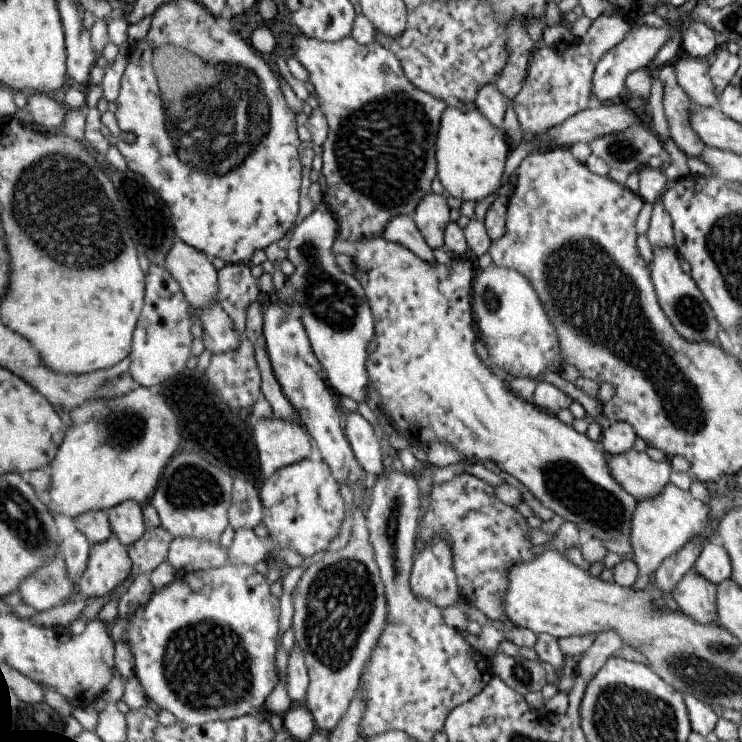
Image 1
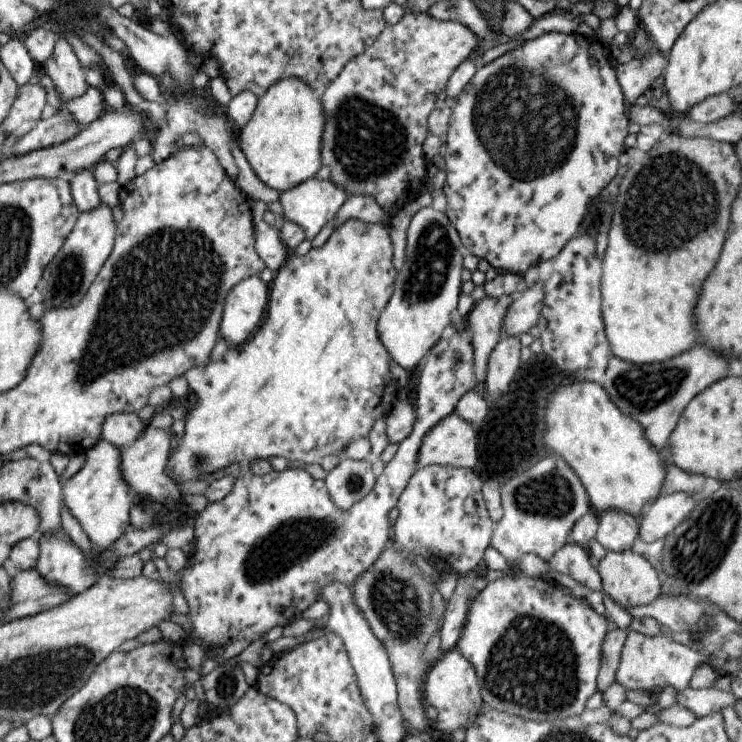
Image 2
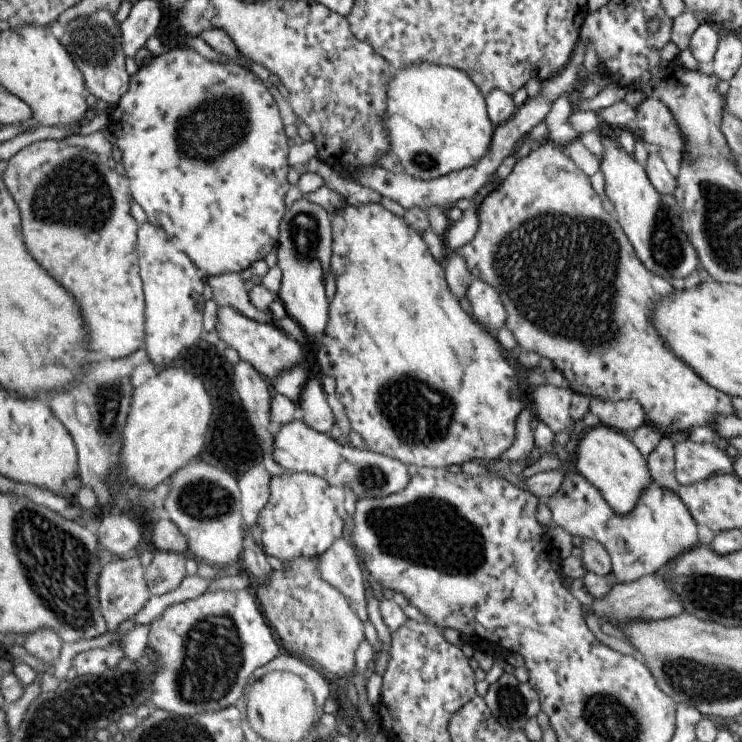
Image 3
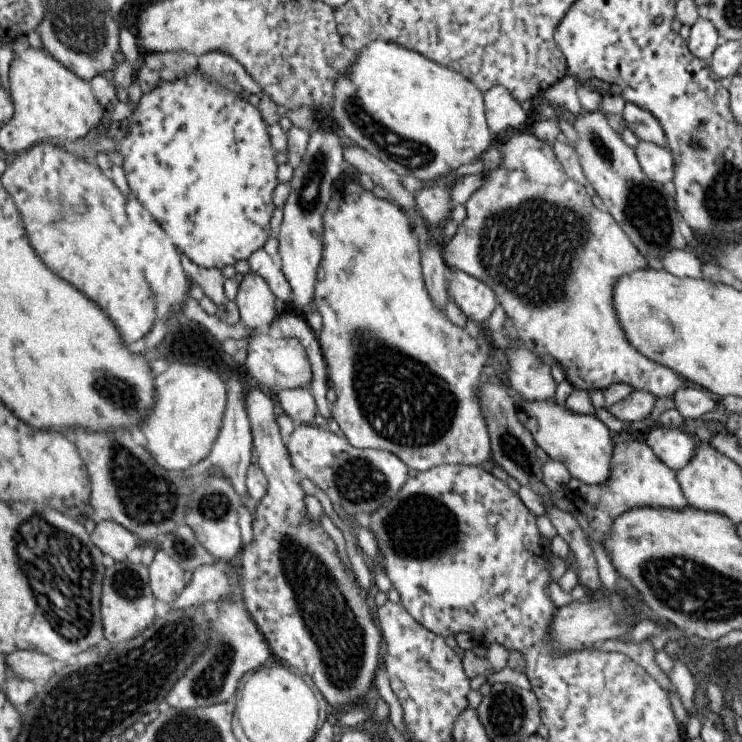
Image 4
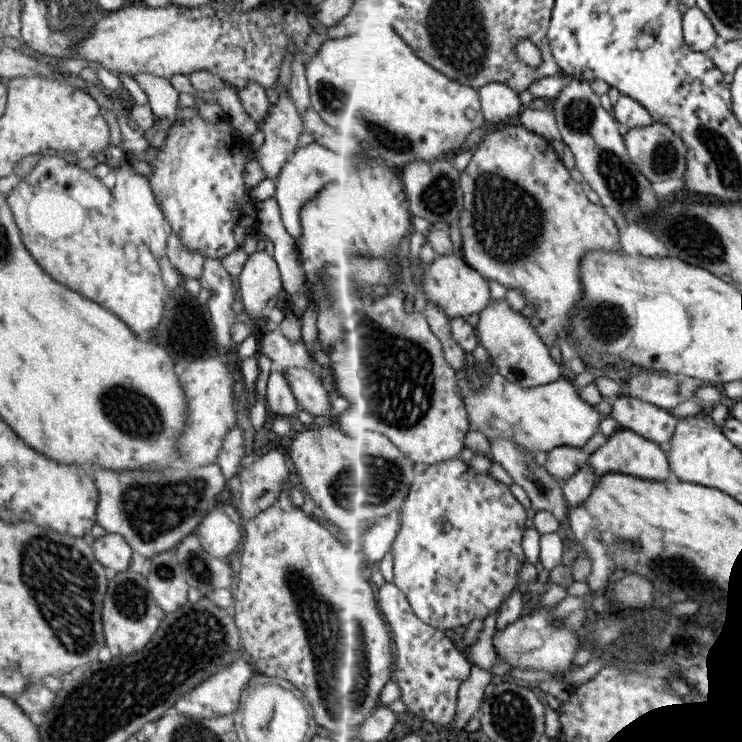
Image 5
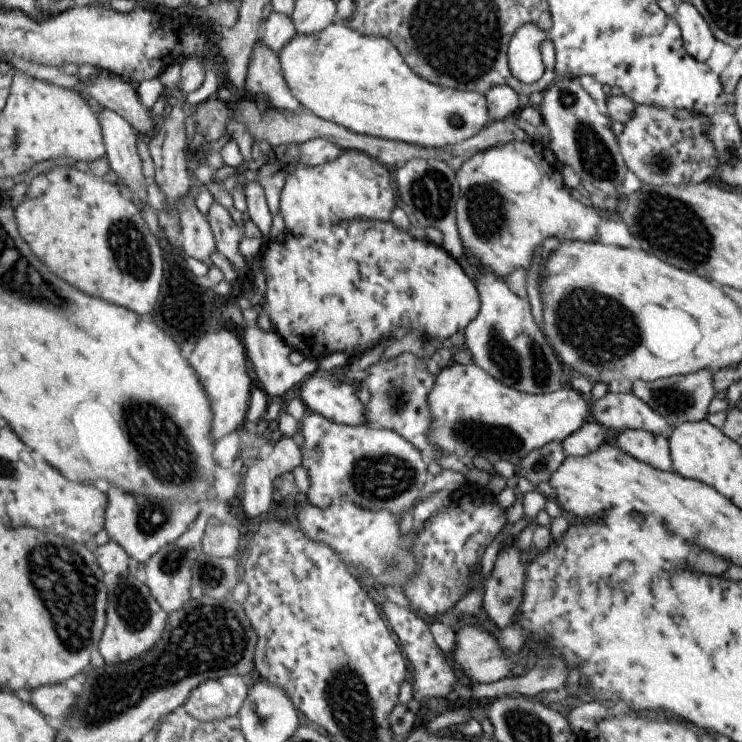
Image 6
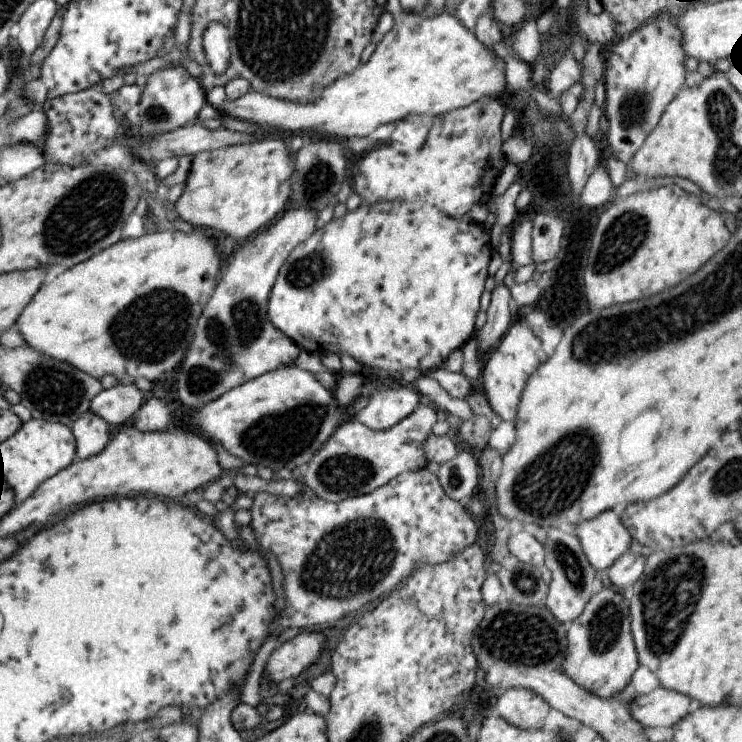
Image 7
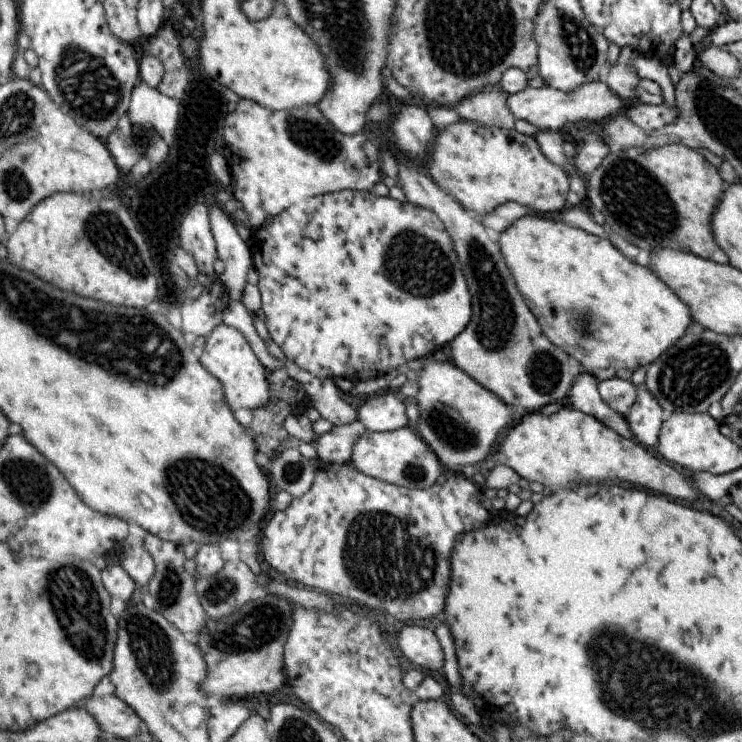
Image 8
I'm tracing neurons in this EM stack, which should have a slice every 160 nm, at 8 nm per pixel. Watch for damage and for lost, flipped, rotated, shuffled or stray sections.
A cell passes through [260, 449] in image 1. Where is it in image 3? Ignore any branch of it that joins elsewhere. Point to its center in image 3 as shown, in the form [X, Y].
[370, 475]

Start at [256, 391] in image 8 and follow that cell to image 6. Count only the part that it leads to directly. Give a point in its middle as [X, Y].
[219, 359]

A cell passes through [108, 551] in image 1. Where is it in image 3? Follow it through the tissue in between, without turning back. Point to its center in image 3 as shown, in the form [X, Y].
[122, 591]

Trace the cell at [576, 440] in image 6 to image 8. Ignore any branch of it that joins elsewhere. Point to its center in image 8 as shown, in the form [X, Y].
[584, 398]

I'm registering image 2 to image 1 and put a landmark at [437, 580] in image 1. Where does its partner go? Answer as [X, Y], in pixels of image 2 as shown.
[304, 580]

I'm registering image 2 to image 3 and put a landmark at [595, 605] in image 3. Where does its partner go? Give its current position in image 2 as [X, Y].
[146, 605]

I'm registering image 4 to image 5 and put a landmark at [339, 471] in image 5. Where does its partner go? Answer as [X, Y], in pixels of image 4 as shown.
[339, 465]

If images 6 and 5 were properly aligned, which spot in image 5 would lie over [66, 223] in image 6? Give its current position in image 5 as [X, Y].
[66, 229]

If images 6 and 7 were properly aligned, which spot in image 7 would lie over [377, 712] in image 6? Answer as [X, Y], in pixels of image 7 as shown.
[364, 712]

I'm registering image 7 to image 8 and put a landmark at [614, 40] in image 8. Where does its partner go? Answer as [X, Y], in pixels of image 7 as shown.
[127, 40]

